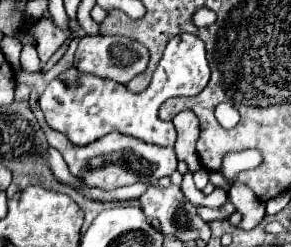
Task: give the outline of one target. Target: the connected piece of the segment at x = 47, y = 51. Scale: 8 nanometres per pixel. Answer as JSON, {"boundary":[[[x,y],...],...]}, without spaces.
{"boundary":[[[39,19],[37,21],[37,51],[39,51],[39,59],[47,61],[59,47],[65,45],[65,41],[71,37],[71,33],[67,29],[57,27],[55,23],[51,23],[49,19]]]}

